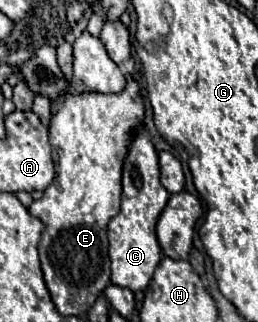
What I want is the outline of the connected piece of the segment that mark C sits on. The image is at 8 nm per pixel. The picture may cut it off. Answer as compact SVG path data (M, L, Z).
M140 131L132 139L132 147L124 161L122 171L122 209L108 223L108 241L110 241L110 265L112 265L112 283L126 287L130 291L144 291L154 275L156 265L162 259L162 247L156 237L156 221L166 207L170 193L160 183L158 153L152 141Z

